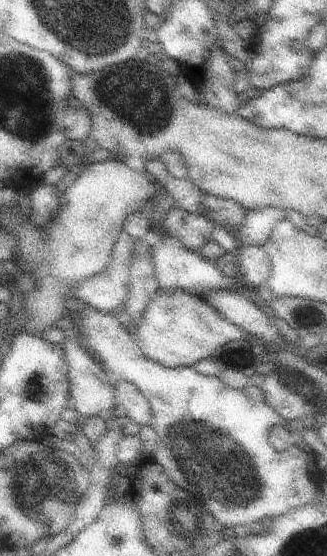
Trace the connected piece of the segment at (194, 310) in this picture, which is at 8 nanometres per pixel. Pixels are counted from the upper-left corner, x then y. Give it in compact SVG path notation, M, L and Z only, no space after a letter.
M158 289L158 293L150 299L140 315L134 341L148 359L168 369L176 369L192 367L194 363L208 357L224 357L224 345L246 341L246 335L246 331L230 323L204 299L182 289Z

